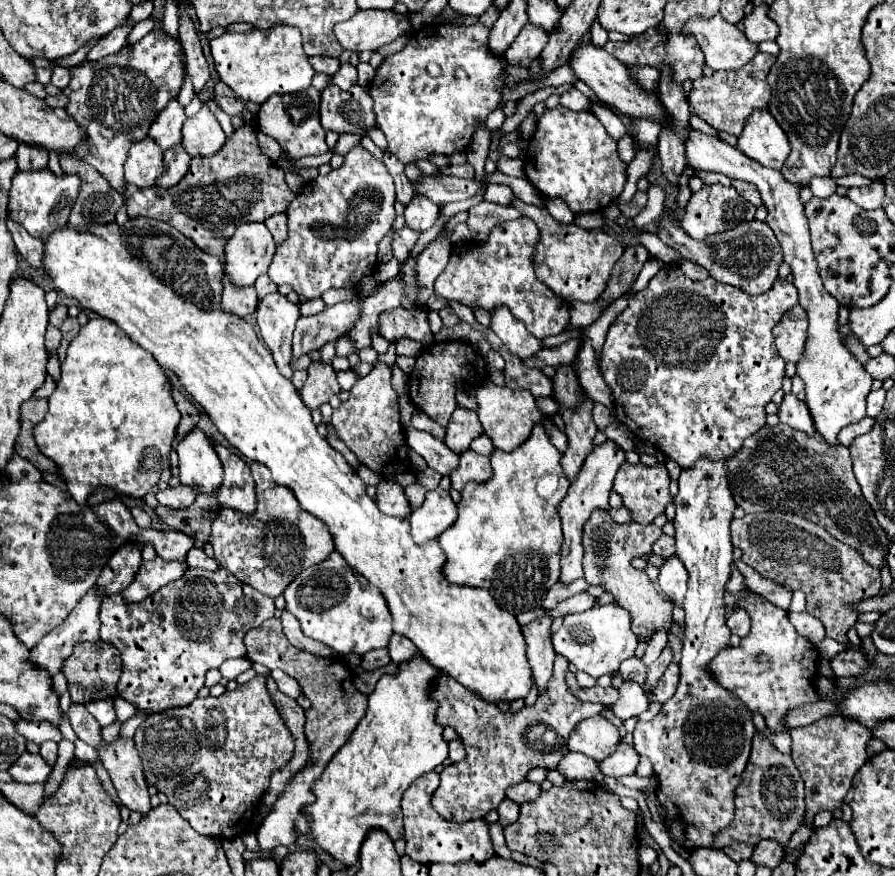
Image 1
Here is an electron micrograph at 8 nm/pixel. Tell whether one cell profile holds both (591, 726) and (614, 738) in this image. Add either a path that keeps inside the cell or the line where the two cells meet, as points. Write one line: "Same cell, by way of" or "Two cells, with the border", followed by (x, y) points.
Same cell, by way of (603, 729)

